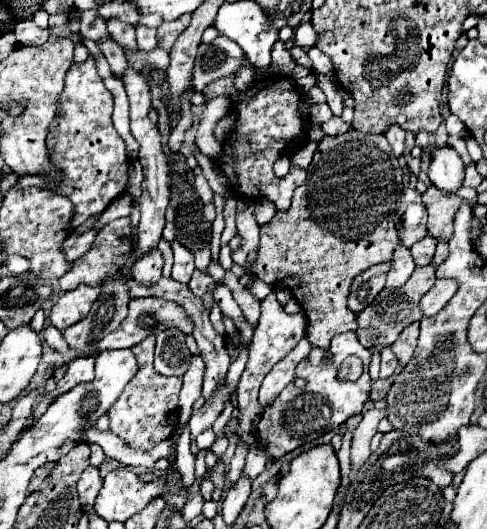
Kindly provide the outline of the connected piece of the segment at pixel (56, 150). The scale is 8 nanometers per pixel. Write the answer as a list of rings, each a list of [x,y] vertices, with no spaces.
[[[87,58],[81,64],[73,64],[65,76],[65,90],[59,98],[57,116],[49,126],[47,150],[51,164],[61,172],[61,180],[47,180],[45,176],[17,176],[19,188],[41,186],[49,192],[57,192],[69,198],[75,206],[69,228],[77,228],[85,220],[99,216],[121,192],[125,192],[129,180],[129,156],[125,152],[125,142],[117,134],[113,122],[113,96],[105,88],[101,76],[97,74],[95,60]]]

